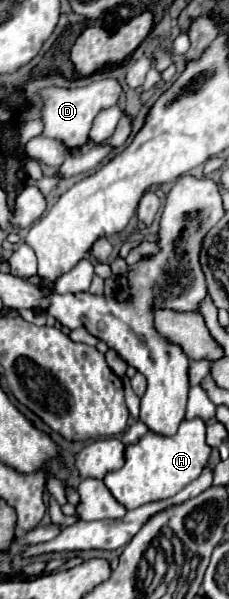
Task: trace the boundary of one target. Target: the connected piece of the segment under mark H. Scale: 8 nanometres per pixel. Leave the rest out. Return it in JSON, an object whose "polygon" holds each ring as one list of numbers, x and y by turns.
{"polygon":[[184,419,180,429,172,437,156,435,148,431,138,443,126,447,126,463,120,471,112,471,104,477,110,493,126,509,136,509,140,505,162,501,174,497,188,483,200,477,202,469,208,465,212,449,206,443,206,425,202,419]]}

